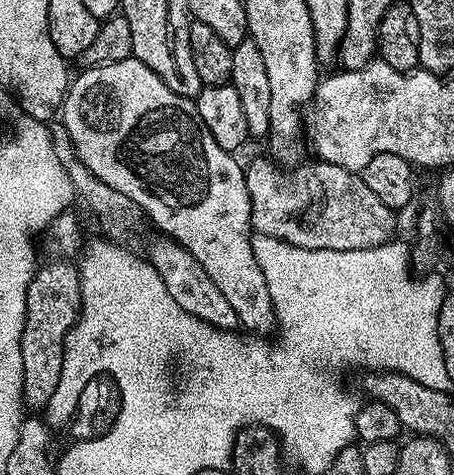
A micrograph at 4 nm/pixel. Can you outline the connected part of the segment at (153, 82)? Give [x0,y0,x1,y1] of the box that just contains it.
[60,57,276,337]

